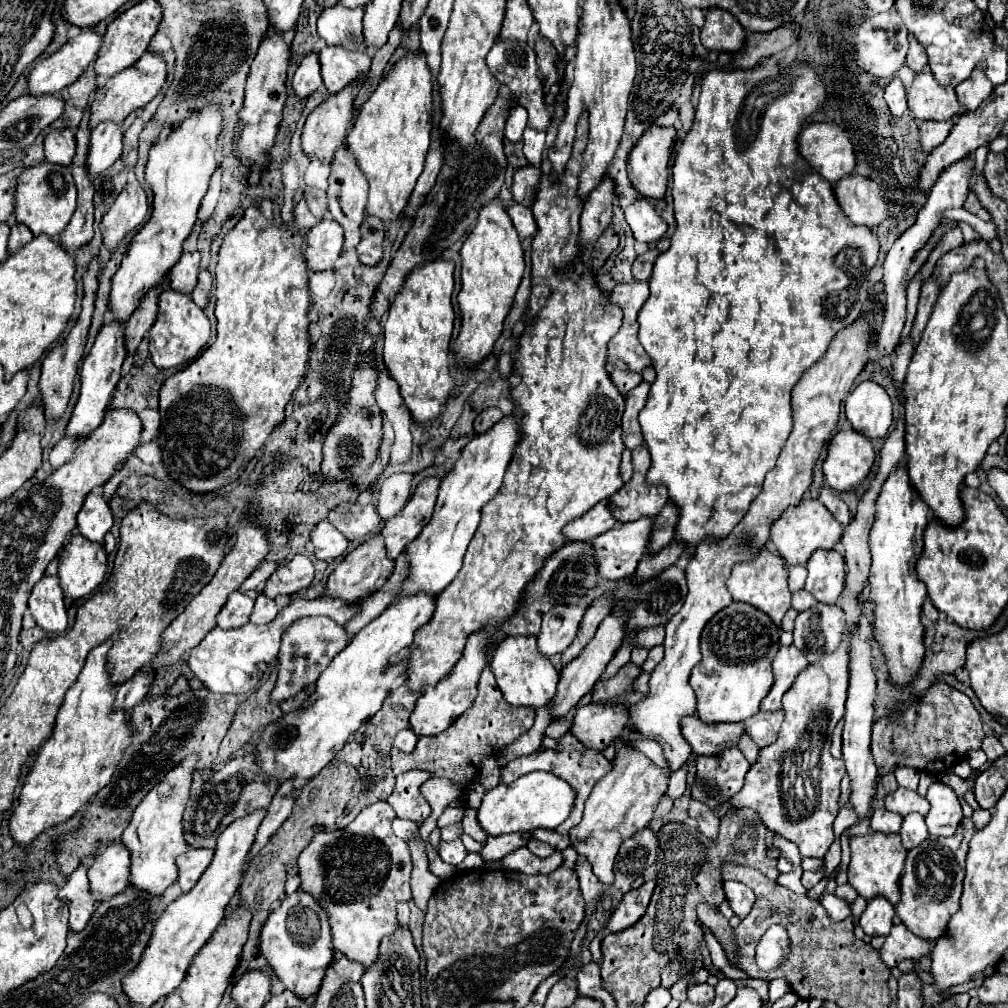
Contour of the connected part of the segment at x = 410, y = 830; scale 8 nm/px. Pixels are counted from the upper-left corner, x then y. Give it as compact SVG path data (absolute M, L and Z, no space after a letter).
M396 818L396 820L394 820L394 824L392 824L392 828L394 828L394 834L396 834L398 838L408 840L408 838L418 830L418 824L416 824L416 822L410 822L410 820Z

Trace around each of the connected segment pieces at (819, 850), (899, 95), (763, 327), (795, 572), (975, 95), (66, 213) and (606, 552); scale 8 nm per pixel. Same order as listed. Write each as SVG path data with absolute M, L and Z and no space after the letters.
M846 636L840 650L816 664L810 664L796 684L784 694L784 722L778 740L760 750L758 760L746 774L744 788L732 798L732 804L756 810L762 824L794 842L802 856L824 858L834 842L832 822L840 808L840 780L846 772L844 762L830 754L832 730L844 716L848 690L848 644Z
M894 78L884 88L884 100L886 100L886 104L888 104L888 108L890 108L890 112L894 116L902 116L908 110L908 106L906 106L906 90L904 90L900 78Z
M774 56L756 64L754 68L736 70L710 70L702 80L702 92L696 106L696 118L686 134L674 166L672 166L672 196L676 214L676 232L672 236L672 246L662 252L654 262L654 272L650 276L650 298L644 302L638 314L638 338L642 348L652 358L656 370L656 380L650 386L648 402L642 408L638 420L642 424L644 440L652 456L652 466L648 470L648 484L664 484L670 492L670 500L680 506L680 520L676 526L676 540L688 540L688 546L700 544L702 536L726 536L748 510L752 498L760 492L760 484L768 470L774 468L776 456L784 448L792 432L792 412L790 412L790 392L802 378L802 374L814 366L828 350L830 340L850 326L860 314L868 298L868 274L878 260L878 238L868 228L858 228L850 224L838 206L834 184L824 180L802 156L798 146L798 136L806 118L822 108L826 102L826 88L822 78L804 60L792 64L782 64Z
M788 566L790 572L790 592L798 592L804 588L806 582L806 568L804 566Z
M976 68L976 72L968 80L964 80L956 86L958 102L964 104L966 112L976 110L990 94L992 94L992 84L984 76L984 72L980 72L980 68Z
M38 164L20 174L16 188L16 212L14 218L26 224L34 236L48 234L58 236L70 222L76 208L76 186L70 168L56 164Z
M640 518L612 528L592 540L600 574L608 580L632 576L640 558L648 552L654 518Z

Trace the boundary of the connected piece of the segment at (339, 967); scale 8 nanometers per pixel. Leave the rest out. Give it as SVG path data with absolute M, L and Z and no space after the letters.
M342 958L342 960L334 962L332 966L336 968L336 974L346 976L346 978L356 980L356 982L358 982L358 980L362 978L362 974L364 974L364 966L362 966L362 964L356 964L356 962L348 960L348 958Z

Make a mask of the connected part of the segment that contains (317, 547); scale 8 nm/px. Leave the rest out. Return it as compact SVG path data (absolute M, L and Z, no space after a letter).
M322 520L312 530L312 544L314 544L314 554L318 560L334 560L344 556L350 542L328 520Z

